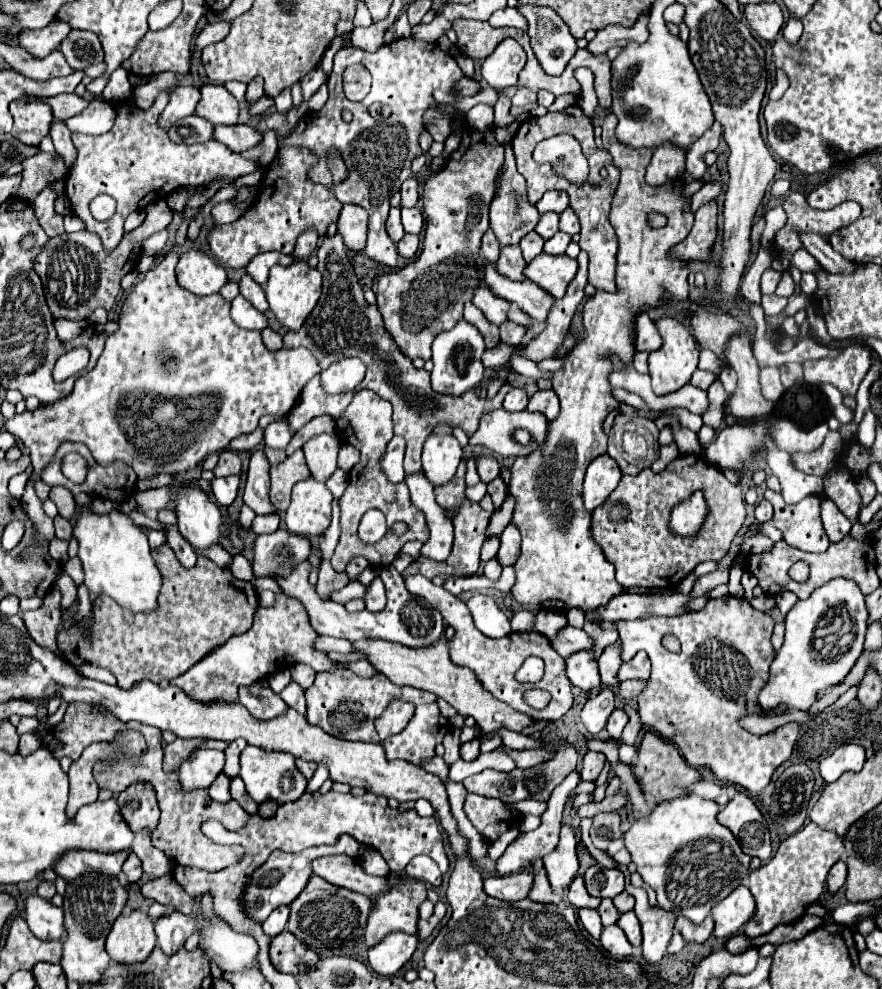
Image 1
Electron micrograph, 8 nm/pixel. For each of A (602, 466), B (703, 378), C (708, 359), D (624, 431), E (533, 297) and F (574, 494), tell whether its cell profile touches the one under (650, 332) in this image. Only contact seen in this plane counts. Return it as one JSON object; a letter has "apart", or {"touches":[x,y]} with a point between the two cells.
{"A":"apart","B":"apart","C":"apart","D":"apart","E":"apart","F":{"touches":[633,329]}}

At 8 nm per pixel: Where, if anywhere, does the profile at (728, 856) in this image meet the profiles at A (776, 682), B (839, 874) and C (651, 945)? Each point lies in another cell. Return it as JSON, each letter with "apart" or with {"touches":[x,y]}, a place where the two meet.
{"A":"apart","B":"apart","C":{"touches":[665,909]}}

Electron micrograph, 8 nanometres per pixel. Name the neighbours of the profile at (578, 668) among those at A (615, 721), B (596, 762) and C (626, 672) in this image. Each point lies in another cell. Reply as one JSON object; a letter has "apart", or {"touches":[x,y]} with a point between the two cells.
{"A":"apart","B":"apart","C":"apart"}

